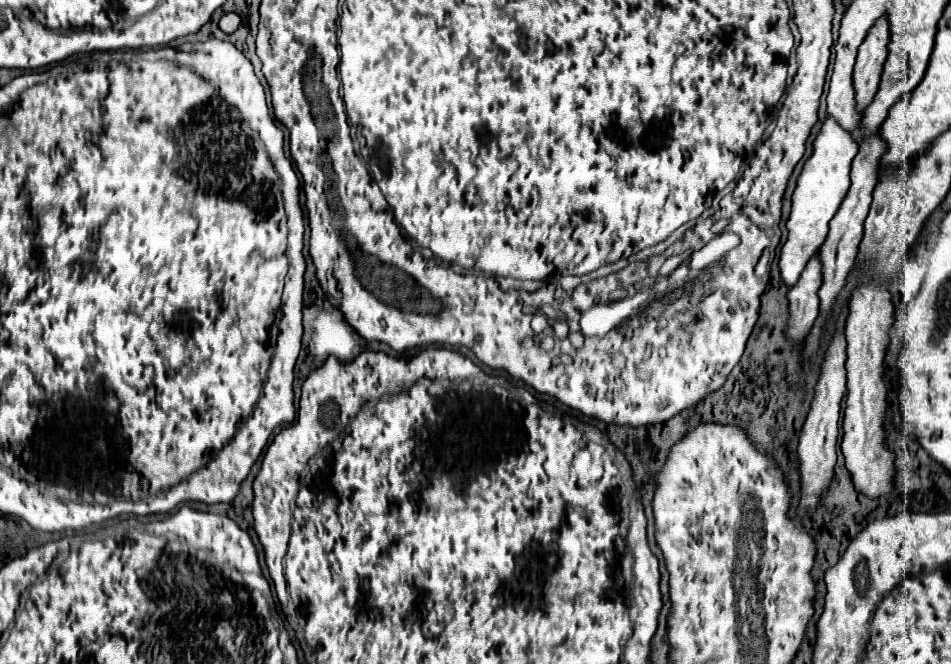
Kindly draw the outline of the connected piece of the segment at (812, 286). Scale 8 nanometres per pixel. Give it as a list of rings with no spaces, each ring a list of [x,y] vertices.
[[[820,251],[808,261],[804,273],[800,275],[800,281],[796,287],[788,291],[790,299],[790,321],[788,321],[788,337],[792,341],[802,341],[818,313],[820,313],[820,299],[818,299],[818,289],[822,287],[822,261],[820,261]]]

